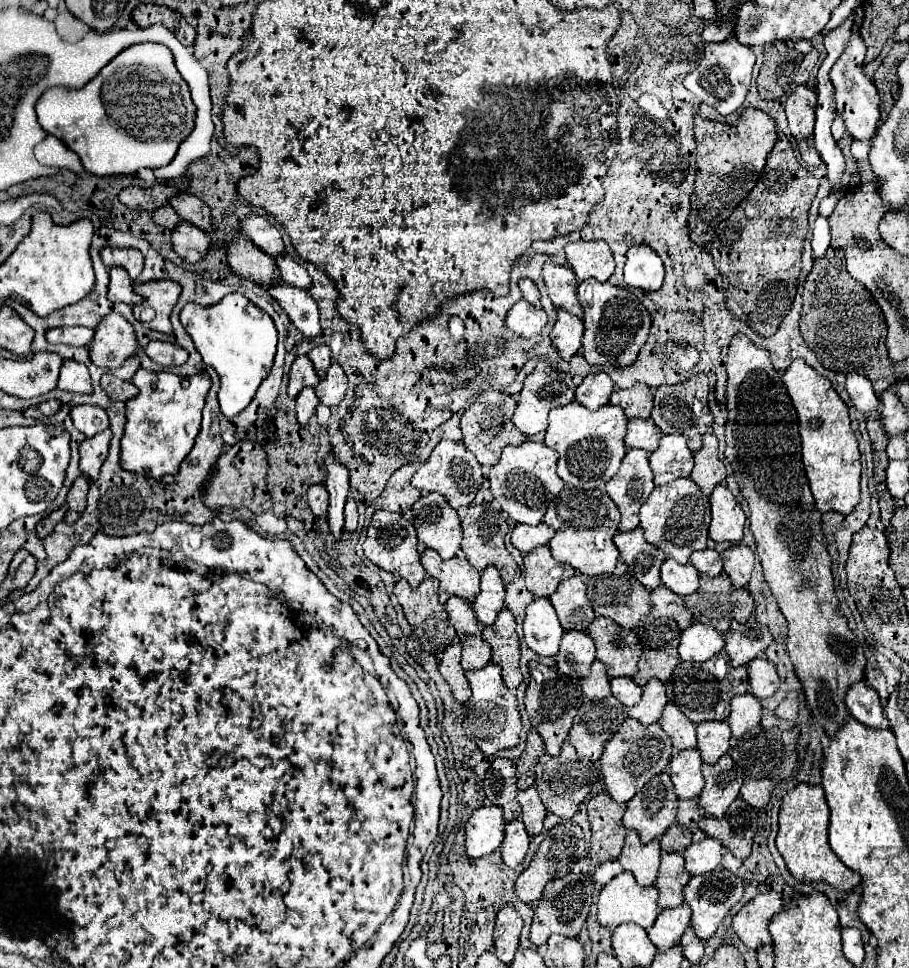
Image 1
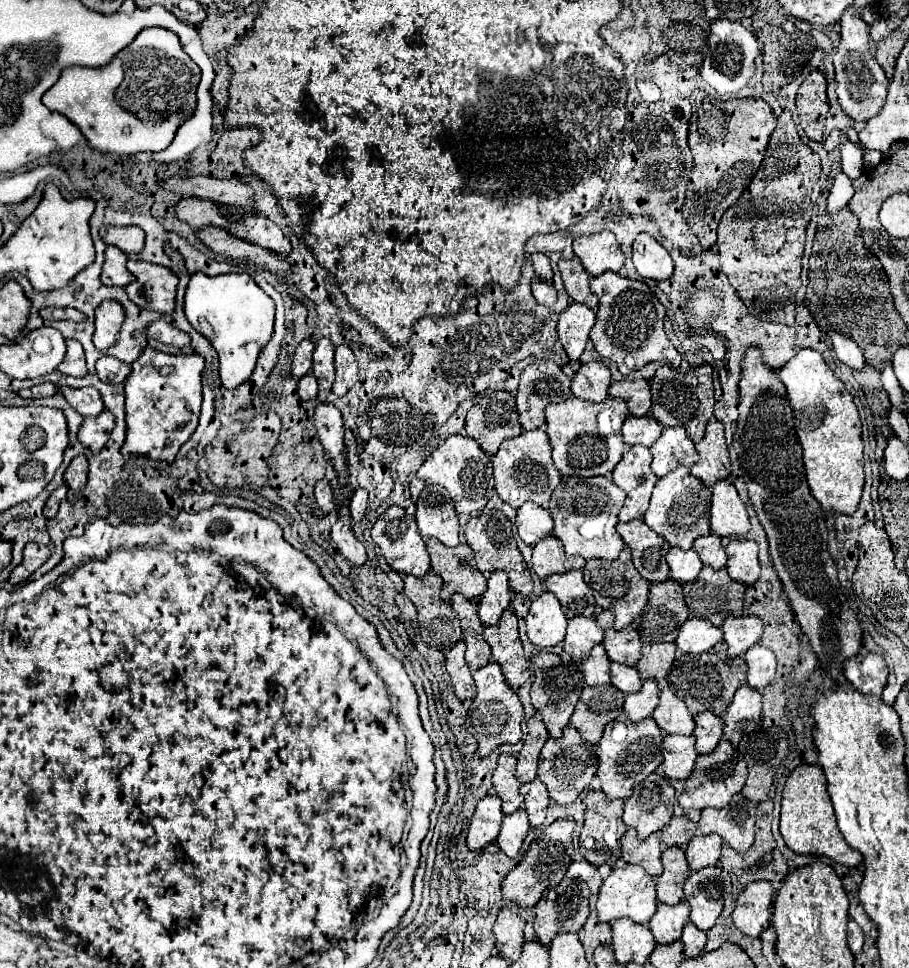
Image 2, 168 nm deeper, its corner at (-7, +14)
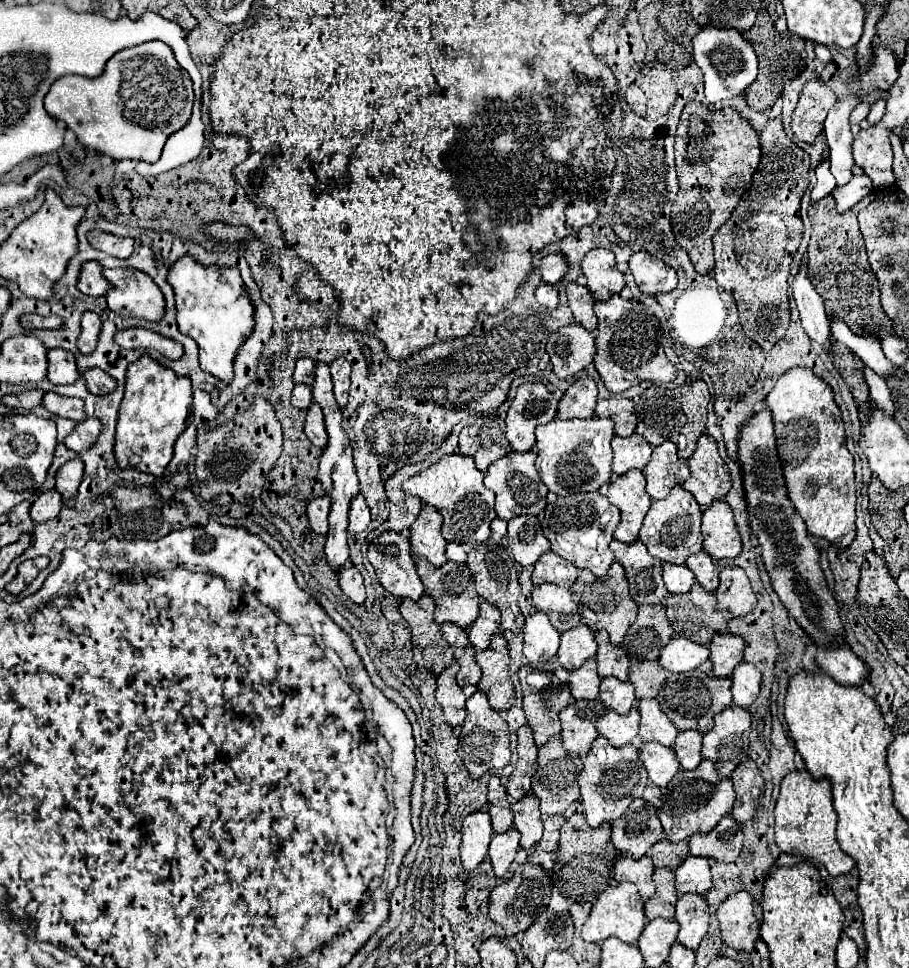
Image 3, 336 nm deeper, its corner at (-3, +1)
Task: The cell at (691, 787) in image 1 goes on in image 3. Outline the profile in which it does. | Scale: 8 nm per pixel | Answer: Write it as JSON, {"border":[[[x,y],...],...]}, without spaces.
{"border":[[[643,743],[641,759],[649,773],[649,781],[659,787],[667,787],[669,781],[679,773],[679,759],[673,747],[663,747],[659,743]]]}

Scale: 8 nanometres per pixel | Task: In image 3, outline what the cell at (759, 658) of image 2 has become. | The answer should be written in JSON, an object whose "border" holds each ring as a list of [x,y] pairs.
{"border":[[[739,663],[733,671],[733,703],[747,709],[749,705],[755,703],[759,695],[759,685],[761,685],[761,673],[755,665],[749,663]]]}

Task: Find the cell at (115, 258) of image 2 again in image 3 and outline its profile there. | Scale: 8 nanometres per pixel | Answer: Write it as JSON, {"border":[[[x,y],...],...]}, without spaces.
{"border":[[[87,261],[79,275],[79,291],[91,297],[105,297],[111,285],[103,275],[103,267],[99,261]]]}

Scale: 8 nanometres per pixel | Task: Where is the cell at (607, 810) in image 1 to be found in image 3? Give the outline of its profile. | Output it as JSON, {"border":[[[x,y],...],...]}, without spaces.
{"border":[[[573,813],[569,821],[561,827],[561,839],[559,839],[559,855],[553,871],[549,873],[555,887],[575,901],[593,901],[599,893],[603,893],[607,887],[615,885],[613,877],[613,865],[617,859],[617,851],[611,843],[611,823],[603,823],[597,829],[589,827],[583,813]]]}

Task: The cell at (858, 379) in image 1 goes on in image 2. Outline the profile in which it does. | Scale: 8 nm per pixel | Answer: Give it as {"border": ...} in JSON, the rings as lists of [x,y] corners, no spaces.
{"border":[[[829,332],[829,336],[831,336],[833,348],[835,348],[835,354],[843,364],[847,364],[853,370],[863,368],[863,364],[865,364],[863,350],[849,336],[843,336],[841,332]]]}

